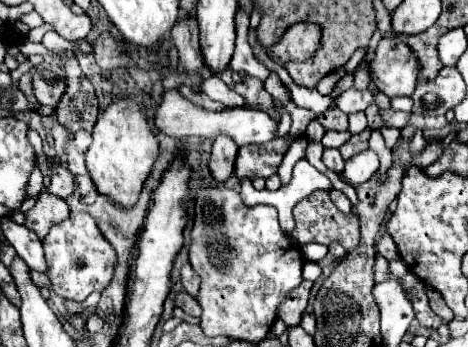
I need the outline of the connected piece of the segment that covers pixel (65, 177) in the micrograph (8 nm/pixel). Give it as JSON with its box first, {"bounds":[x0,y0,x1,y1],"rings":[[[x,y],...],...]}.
{"bounds":[44,156,74,198],"rings":[[[44,156],[46,160],[46,166],[52,170],[52,178],[50,178],[50,186],[44,188],[44,192],[50,192],[50,194],[58,194],[60,198],[68,198],[72,196],[72,190],[74,190],[74,176],[62,168],[62,166],[56,166],[52,162],[50,156]]]}

